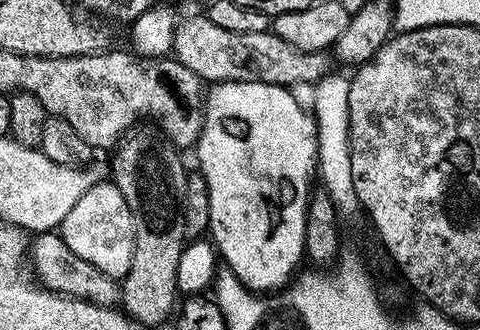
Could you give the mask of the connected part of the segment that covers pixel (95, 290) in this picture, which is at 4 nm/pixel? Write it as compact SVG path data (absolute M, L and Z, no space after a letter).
M58 232L37 233L30 238L29 265L37 278L38 284L51 293L60 293L62 297L75 297L79 301L88 301L106 309L114 309L120 304L120 282L116 278L105 275L97 267L93 267L93 263L85 263L85 259L81 259L81 255L73 255L73 251L69 251L69 247L63 242L63 238Z

